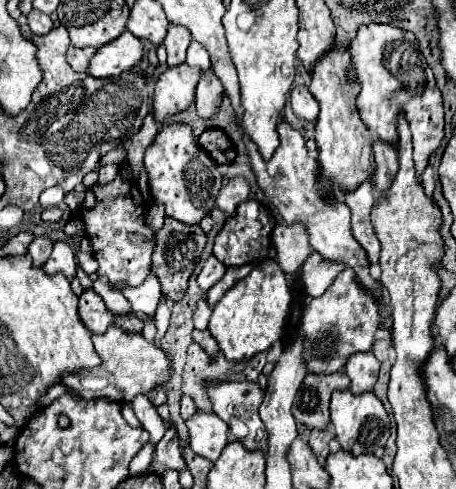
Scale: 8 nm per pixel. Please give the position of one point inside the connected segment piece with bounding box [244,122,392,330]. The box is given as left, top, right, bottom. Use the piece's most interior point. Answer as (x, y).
(288, 179)

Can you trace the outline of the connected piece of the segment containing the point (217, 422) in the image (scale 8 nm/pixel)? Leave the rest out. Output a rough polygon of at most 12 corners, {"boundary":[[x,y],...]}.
{"boundary":[[214,412],[188,418],[190,448],[216,462],[228,424]]}

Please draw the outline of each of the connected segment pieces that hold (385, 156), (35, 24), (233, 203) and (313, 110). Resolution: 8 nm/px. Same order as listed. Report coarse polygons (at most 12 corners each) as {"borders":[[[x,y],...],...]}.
{"borders":[[[374,140],[374,184],[382,196],[396,176],[396,150]],[[38,10],[26,14],[32,34],[44,36],[52,30],[50,16]],[[244,178],[226,180],[216,206],[232,216],[250,188]],[[296,86],[290,94],[298,118],[314,122],[318,102],[308,86]]]}

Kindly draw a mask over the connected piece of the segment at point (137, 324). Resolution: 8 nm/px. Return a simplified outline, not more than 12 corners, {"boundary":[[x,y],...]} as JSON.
{"boundary":[[136,314],[116,316],[114,322],[124,330],[142,332],[144,320]]}

